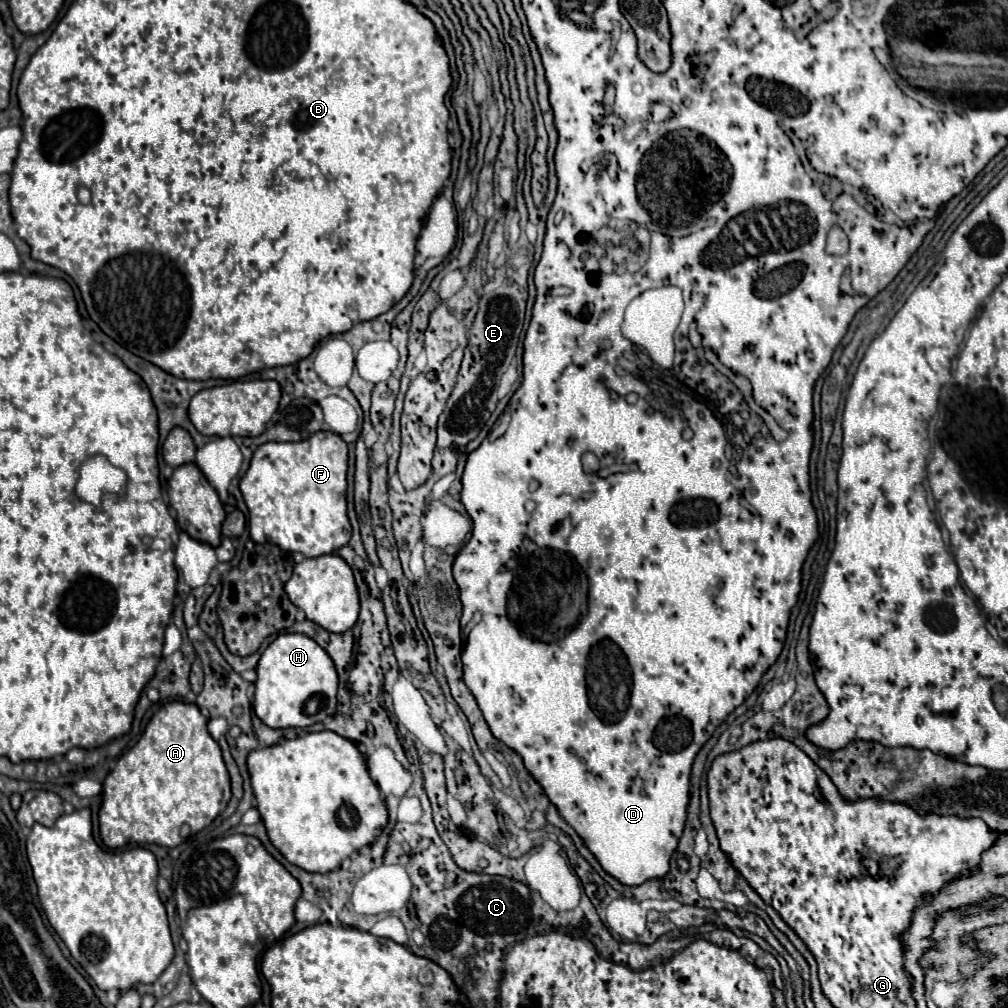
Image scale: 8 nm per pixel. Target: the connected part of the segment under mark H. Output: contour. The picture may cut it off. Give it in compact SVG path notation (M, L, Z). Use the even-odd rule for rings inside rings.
M282 633L278 635L262 653L258 665L256 665L256 691L254 691L254 713L260 717L260 721L272 729L286 729L286 727L308 727L312 723L320 723L326 717L334 715L336 711L336 689L338 689L338 675L334 669L332 659L326 655L326 651L310 637L300 633Z

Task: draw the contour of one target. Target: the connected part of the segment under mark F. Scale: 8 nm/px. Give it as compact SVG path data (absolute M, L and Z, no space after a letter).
M318 431L296 443L264 443L240 479L248 507L248 531L254 543L276 543L284 551L302 551L306 557L334 553L350 541L346 515L348 447L340 435Z

